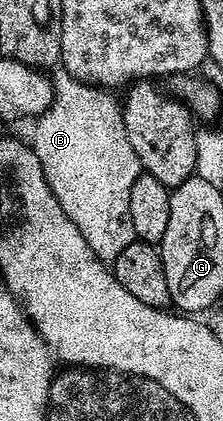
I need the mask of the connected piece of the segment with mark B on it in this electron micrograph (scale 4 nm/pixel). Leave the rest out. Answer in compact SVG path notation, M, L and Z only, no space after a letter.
M63 66L56 67L50 75L53 85L53 104L37 118L32 146L40 161L44 177L64 209L64 213L88 242L89 248L105 263L113 263L121 250L135 242L135 229L129 212L129 194L136 177L142 173L141 163L128 141L124 129L121 106L107 90L93 84L82 83L72 77Z

